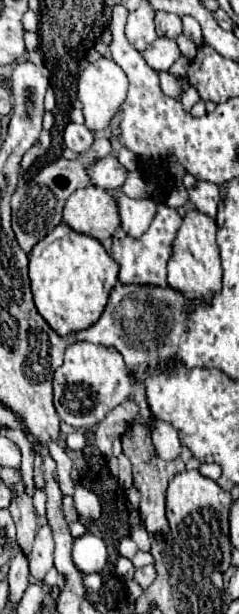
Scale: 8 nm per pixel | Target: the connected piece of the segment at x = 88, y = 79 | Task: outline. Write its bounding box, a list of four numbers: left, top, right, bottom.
[77,57,129,131]

